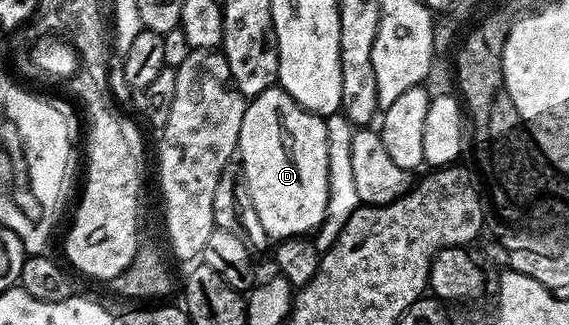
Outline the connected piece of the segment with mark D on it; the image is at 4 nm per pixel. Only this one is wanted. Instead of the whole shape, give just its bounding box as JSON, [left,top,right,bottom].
[236,86,329,242]

